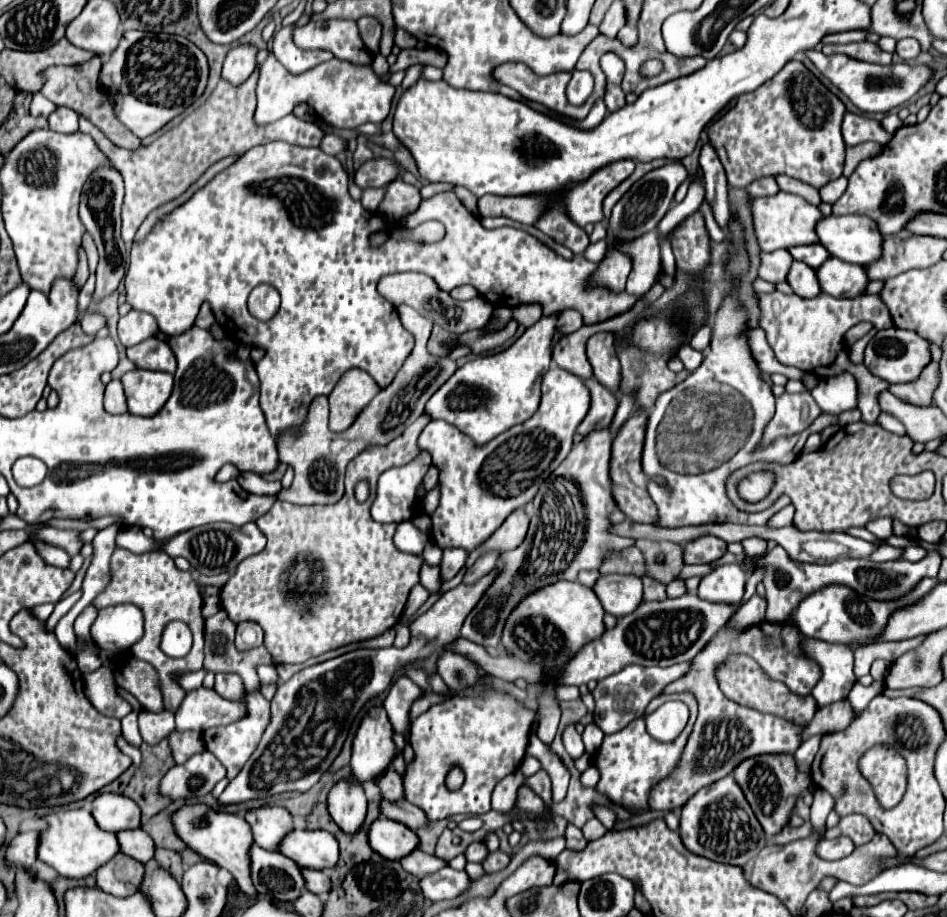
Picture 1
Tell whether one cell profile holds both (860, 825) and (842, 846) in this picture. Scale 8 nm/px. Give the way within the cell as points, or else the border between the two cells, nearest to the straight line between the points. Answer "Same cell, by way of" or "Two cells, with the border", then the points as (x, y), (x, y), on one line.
Two cells, with the border (824, 838), (831, 840), (837, 839), (837, 837), (850, 837), (856, 846)

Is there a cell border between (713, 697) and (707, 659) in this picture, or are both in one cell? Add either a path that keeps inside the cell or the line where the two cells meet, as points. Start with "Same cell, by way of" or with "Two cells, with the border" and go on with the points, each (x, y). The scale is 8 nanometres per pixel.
Same cell, by way of (709, 678)

